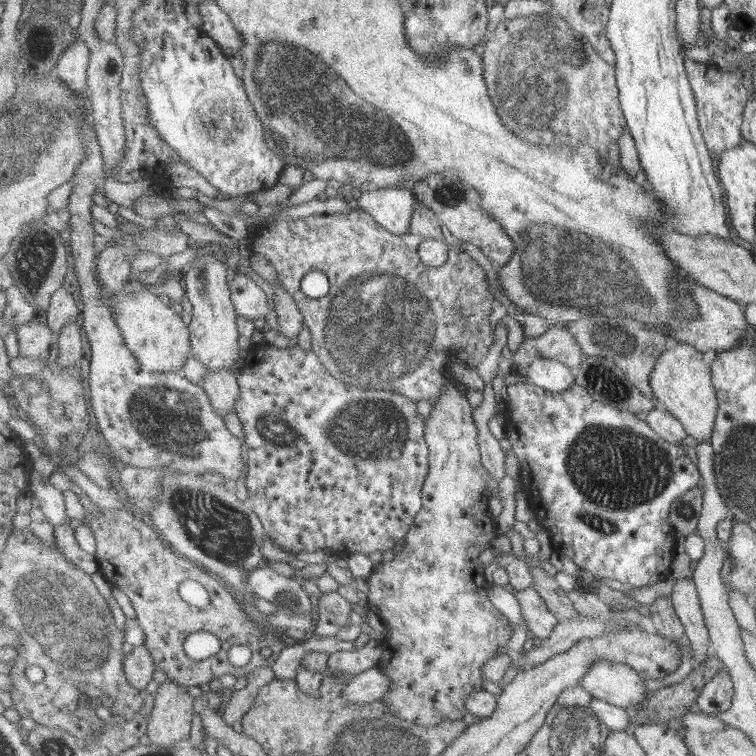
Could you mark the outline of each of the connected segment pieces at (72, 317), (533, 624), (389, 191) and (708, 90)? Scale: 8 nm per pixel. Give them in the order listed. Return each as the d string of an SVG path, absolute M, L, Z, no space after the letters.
M59 288L54 292L50 306L47 308L46 320L55 336L61 334L61 330L67 324L73 324L82 314L82 310L77 308L73 296L65 288Z
M534 587L523 591L514 591L522 607L522 614L528 629L535 638L545 640L558 627L558 618L548 609L546 601L537 593Z
M372 188L359 193L356 205L369 212L375 220L391 233L405 235L413 217L416 196L413 188Z
M687 60L687 74L691 76L691 86L694 89L696 101L698 102L698 115L706 144L712 154L721 160L721 155L727 150L739 146L739 126L741 125L741 114L745 114L745 102L747 102L747 90L737 78L737 73L723 72L713 68L711 64L699 64L695 60Z

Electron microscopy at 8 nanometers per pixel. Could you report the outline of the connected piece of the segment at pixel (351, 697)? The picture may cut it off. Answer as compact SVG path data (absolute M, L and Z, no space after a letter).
M375 667L351 678L343 697L353 703L375 703L389 692L389 686L389 677Z

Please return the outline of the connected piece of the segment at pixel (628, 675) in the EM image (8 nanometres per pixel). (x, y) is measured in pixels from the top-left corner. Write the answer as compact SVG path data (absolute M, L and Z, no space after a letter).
M612 660L594 662L578 686L591 692L595 699L628 710L639 709L647 699L644 677L629 664Z

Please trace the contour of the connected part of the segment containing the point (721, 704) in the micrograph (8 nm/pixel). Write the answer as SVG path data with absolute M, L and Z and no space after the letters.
M725 666L704 685L697 698L696 708L702 713L722 715L732 707L734 694L734 682Z

